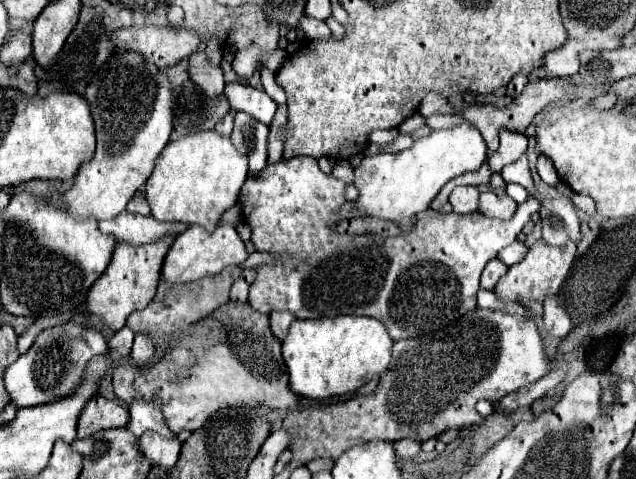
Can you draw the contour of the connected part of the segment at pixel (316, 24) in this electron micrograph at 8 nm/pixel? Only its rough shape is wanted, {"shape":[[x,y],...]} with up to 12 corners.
{"shape":[[302,17],[300,27],[306,39],[328,39],[330,29],[324,21]]}

